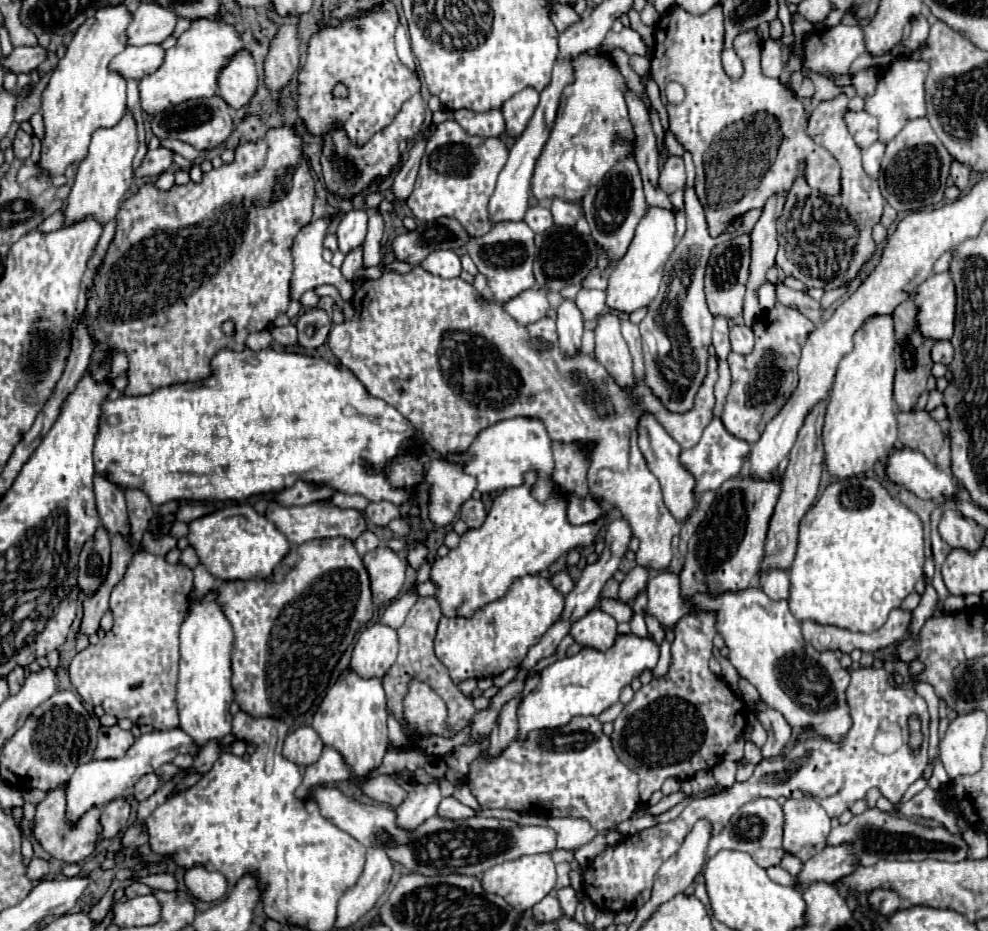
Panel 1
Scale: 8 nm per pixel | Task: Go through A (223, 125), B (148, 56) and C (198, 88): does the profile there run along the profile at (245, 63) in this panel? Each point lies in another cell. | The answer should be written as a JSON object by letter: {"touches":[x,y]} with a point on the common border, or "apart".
{"A":{"touches":[224,101]},"B":"apart","C":{"touches":[225,68]}}

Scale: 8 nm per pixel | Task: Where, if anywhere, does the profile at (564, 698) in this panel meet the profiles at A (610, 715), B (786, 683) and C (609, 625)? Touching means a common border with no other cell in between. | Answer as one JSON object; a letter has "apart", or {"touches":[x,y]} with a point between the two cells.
{"A":{"touches":[608,707]},"B":{"touches":[637,634]},"C":{"touches":[600,649]}}

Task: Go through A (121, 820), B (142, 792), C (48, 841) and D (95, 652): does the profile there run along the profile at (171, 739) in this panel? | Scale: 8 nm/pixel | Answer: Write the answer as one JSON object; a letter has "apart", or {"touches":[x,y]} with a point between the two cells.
{"A":{"touches":[113,799]},"B":{"touches":[137,781]},"C":{"touches":[82,813]},"D":{"touches":[166,729]}}

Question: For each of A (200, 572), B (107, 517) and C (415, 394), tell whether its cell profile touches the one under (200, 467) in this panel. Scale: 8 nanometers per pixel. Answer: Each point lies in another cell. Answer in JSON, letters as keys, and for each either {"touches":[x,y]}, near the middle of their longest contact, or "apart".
{"A":"apart","B":{"touches":[110,479]},"C":{"touches":[382,399]}}

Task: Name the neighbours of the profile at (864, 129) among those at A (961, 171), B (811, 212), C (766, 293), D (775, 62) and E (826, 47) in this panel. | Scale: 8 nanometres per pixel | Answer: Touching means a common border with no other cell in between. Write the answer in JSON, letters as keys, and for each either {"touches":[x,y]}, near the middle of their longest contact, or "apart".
{"A":"apart","B":{"touches":[851,132]},"C":"apart","D":"apart","E":"apart"}

